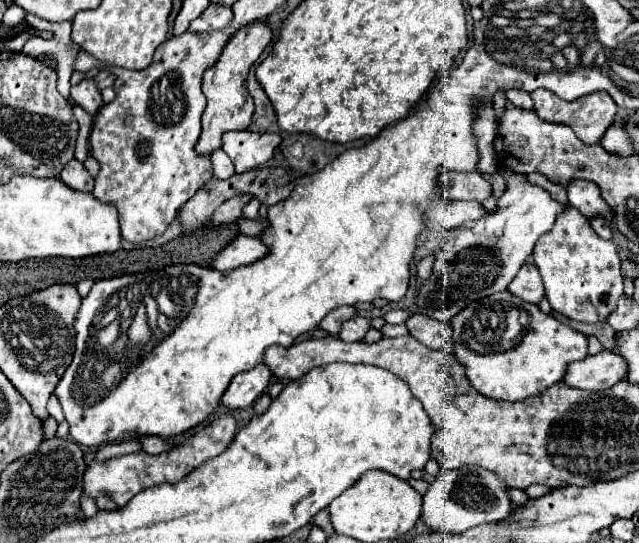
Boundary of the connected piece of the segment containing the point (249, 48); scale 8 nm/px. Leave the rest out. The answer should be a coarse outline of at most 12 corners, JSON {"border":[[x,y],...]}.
{"border":[[263,22],[247,24],[203,74],[207,108],[197,152],[245,130],[253,98],[249,68],[273,40]]}

